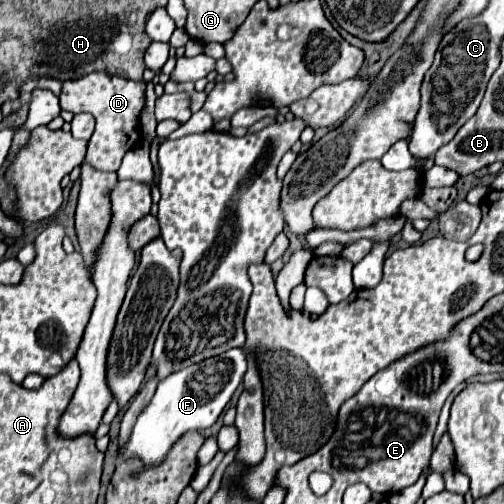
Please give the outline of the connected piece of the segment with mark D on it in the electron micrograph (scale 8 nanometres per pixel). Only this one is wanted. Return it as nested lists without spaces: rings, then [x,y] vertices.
[[[92,72],[78,80],[66,80],[60,94],[62,110],[72,114],[90,112],[96,118],[96,130],[88,142],[88,152],[84,162],[94,168],[120,168],[122,156],[142,138],[142,132],[136,124],[136,116],[144,106],[144,84],[124,80],[118,76],[108,76],[104,72]]]

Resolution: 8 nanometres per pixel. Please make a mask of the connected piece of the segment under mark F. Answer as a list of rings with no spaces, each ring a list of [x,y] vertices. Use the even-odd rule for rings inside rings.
[[[232,348],[226,350],[226,354],[212,356],[200,364],[192,364],[184,370],[178,370],[158,382],[156,394],[152,402],[144,408],[144,412],[138,416],[130,442],[126,448],[118,454],[120,460],[124,458],[140,458],[146,466],[160,464],[164,456],[168,454],[170,446],[188,430],[206,430],[210,428],[226,404],[230,402],[232,394],[240,386],[244,372],[246,372],[246,350],[244,348]]]

